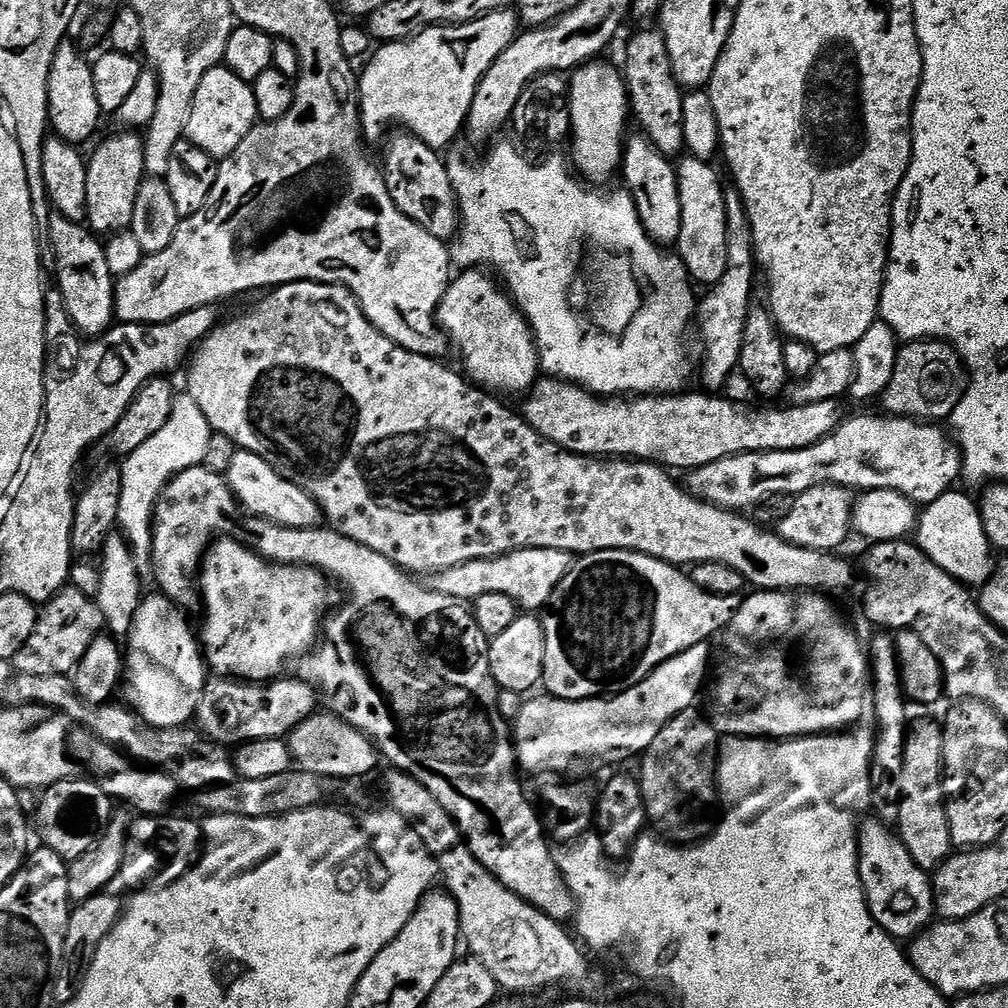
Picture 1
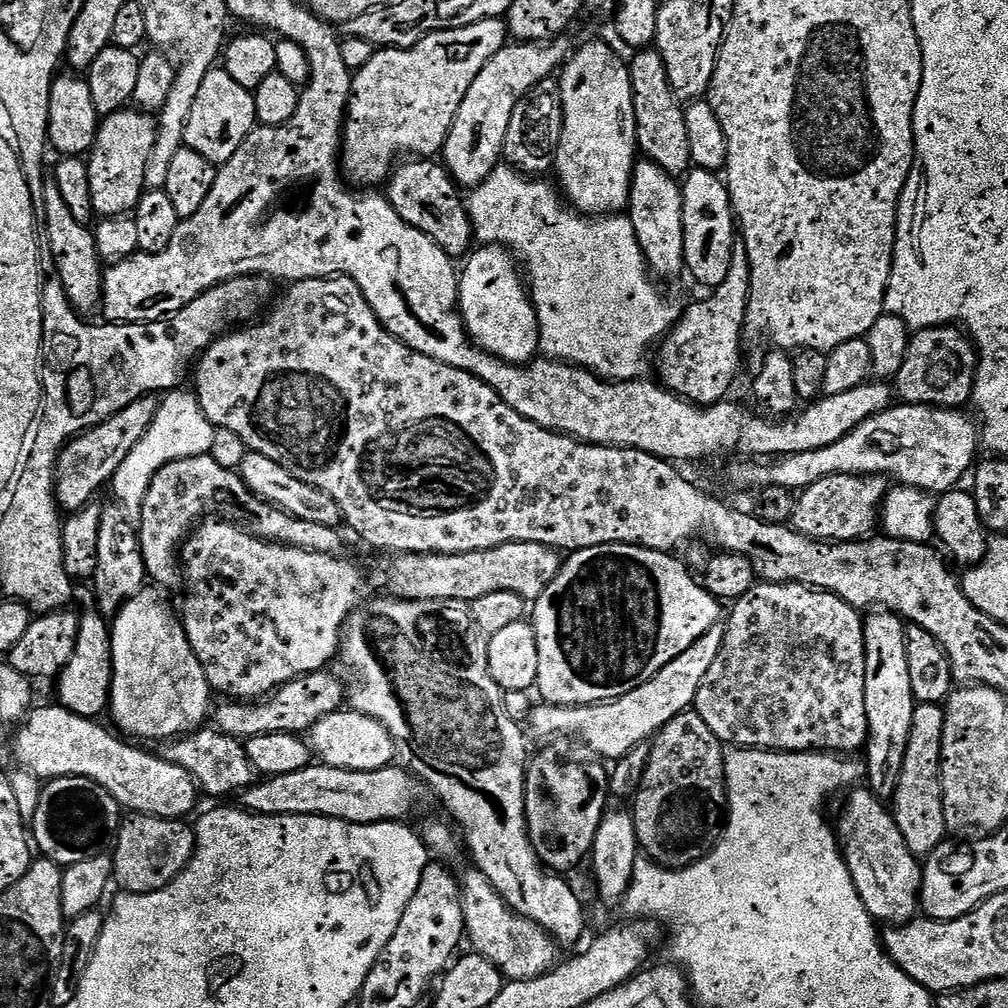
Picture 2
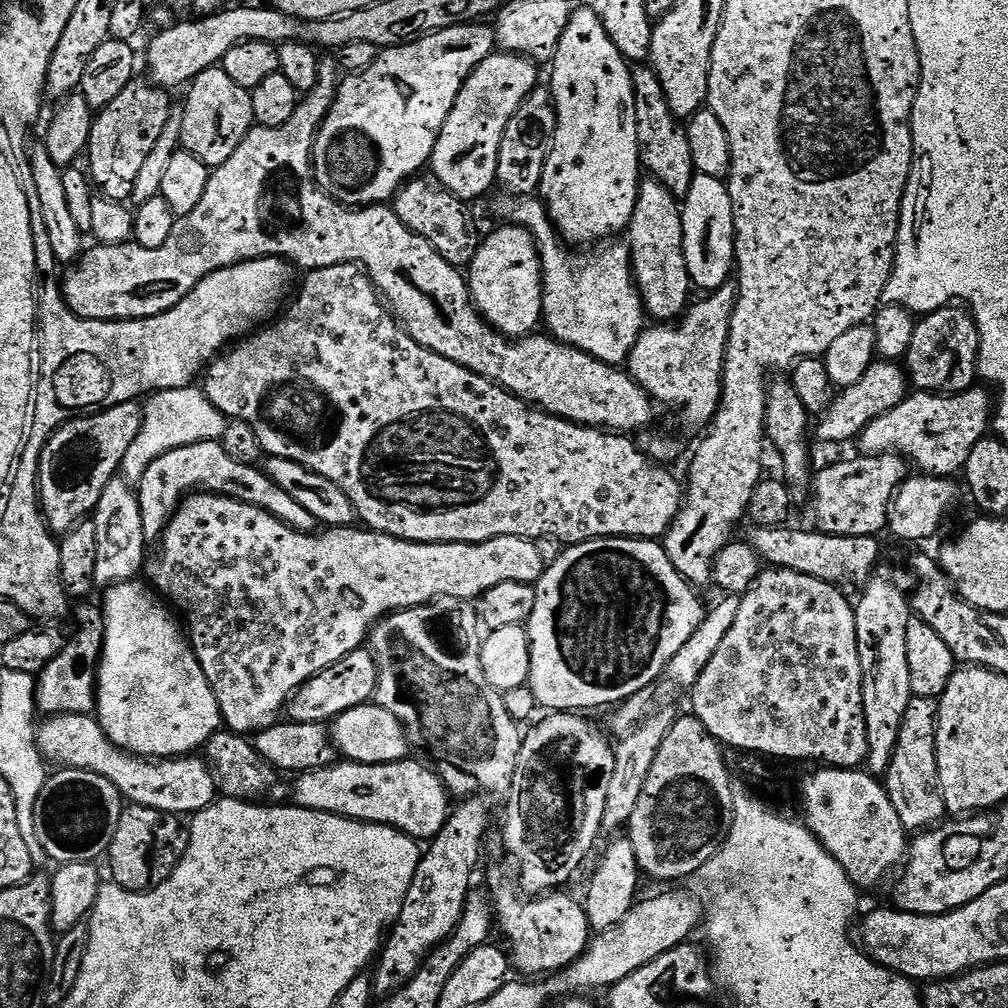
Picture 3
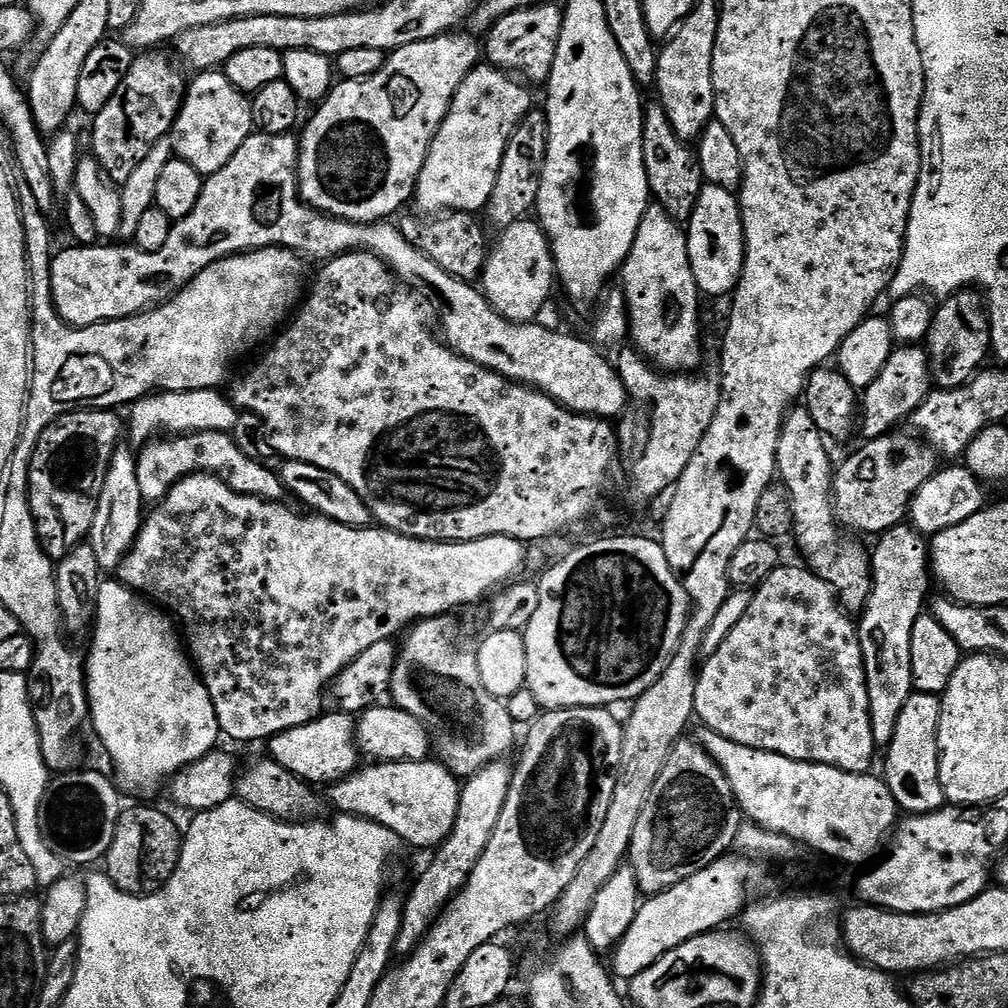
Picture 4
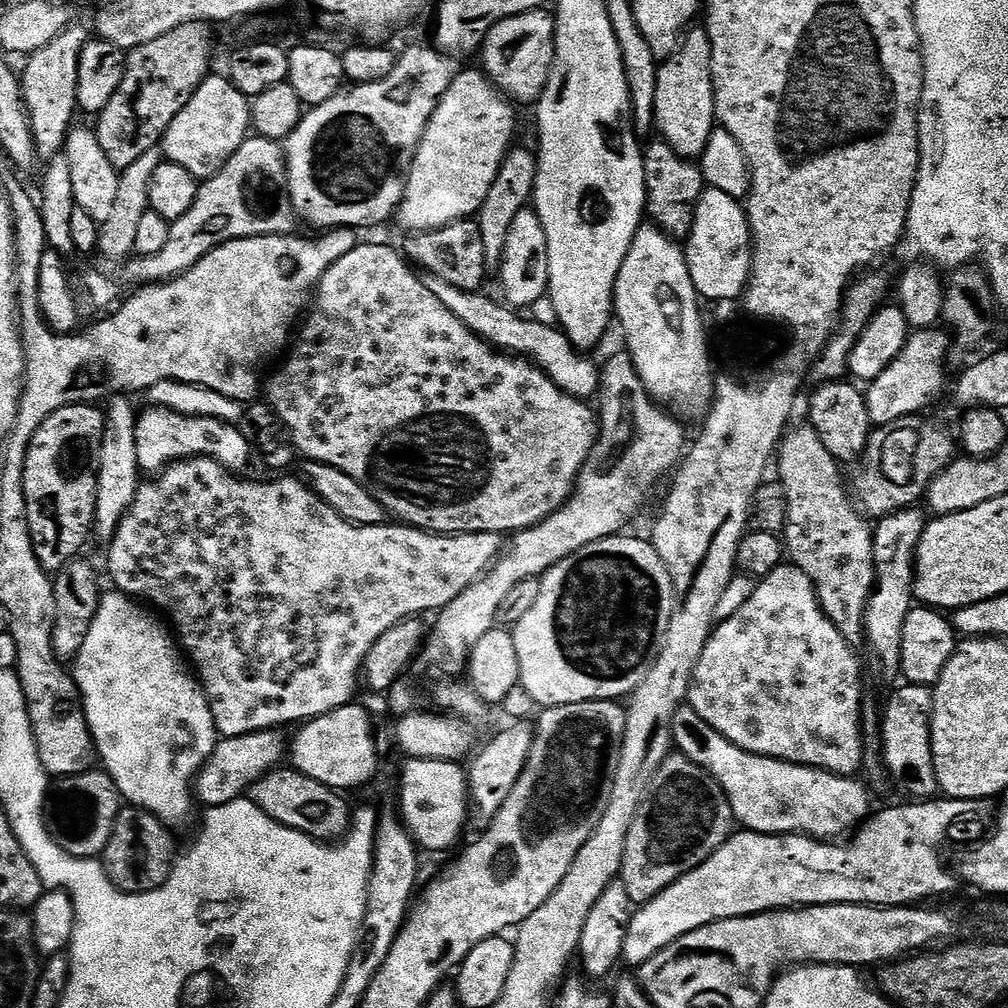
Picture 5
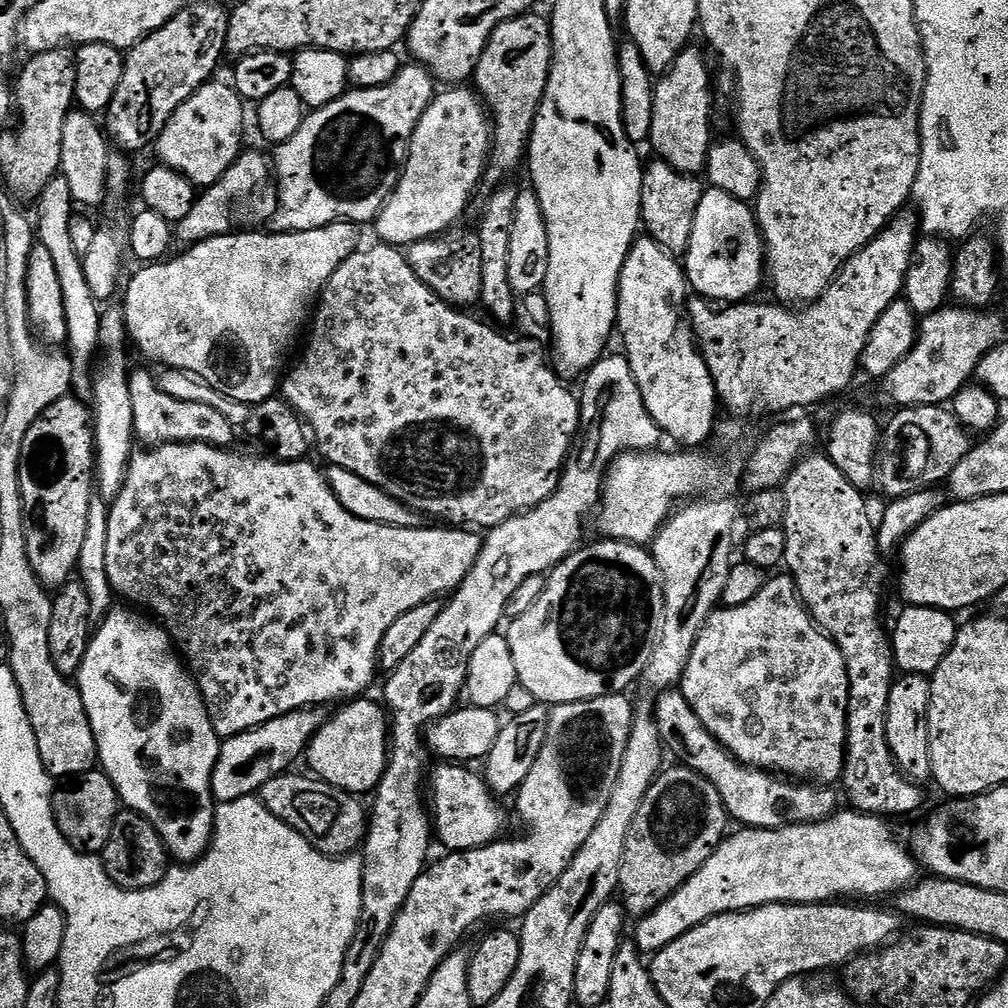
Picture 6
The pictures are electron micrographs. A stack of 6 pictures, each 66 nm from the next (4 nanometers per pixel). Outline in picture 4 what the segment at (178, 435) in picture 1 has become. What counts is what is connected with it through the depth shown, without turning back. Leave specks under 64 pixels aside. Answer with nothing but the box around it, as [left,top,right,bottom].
[130,388,238,447]

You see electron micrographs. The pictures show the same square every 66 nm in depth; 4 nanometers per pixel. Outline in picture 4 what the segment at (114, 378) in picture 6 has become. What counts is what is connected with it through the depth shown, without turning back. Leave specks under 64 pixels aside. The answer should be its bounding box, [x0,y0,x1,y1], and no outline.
[87,446,146,574]

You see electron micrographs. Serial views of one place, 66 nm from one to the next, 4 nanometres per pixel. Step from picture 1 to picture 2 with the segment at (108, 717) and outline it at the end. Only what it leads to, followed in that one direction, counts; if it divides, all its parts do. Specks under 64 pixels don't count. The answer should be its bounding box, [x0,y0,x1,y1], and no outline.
[158,726,257,796]

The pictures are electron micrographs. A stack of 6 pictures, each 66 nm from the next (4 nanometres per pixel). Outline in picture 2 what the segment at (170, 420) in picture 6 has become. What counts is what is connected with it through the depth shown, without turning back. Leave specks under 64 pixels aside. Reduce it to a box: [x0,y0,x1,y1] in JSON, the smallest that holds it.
[138,455,340,589]

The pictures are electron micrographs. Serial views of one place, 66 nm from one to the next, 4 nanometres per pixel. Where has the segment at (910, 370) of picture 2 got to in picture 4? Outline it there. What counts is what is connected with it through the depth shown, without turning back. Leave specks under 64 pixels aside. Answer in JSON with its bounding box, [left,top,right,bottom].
[926,290,992,389]

